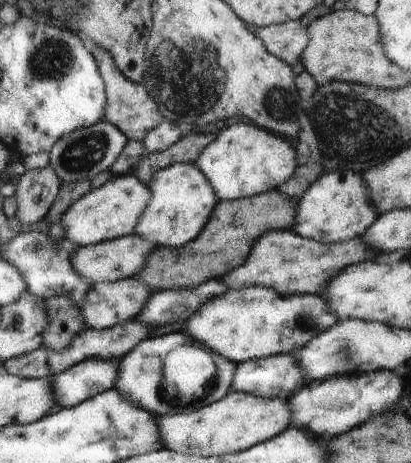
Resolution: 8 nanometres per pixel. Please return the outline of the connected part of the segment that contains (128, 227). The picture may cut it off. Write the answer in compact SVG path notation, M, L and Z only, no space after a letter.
M131 173L112 176L98 189L92 189L87 195L77 199L61 217L65 225L65 238L77 245L98 244L127 237L138 231L146 209L154 197L154 191L145 182L139 181Z

